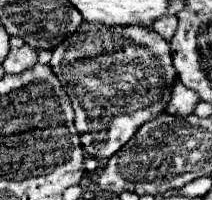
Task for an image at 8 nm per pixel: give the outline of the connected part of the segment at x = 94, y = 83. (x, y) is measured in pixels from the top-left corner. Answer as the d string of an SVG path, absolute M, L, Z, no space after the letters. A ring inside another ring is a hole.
M84 21L80 29L90 29L90 31L76 31L64 43L60 43L52 51L50 67L72 99L72 105L76 111L74 123L82 137L80 141L86 153L92 157L110 157L136 133L136 129L142 123L146 123L148 119L154 119L156 115L164 111L164 103L168 103L168 95L176 79L170 45L158 33L150 29L142 29L142 27L106 27L106 25L94 25ZM78 47L108 47L108 51L102 51L100 55L94 55L94 57L72 59L72 51Z

